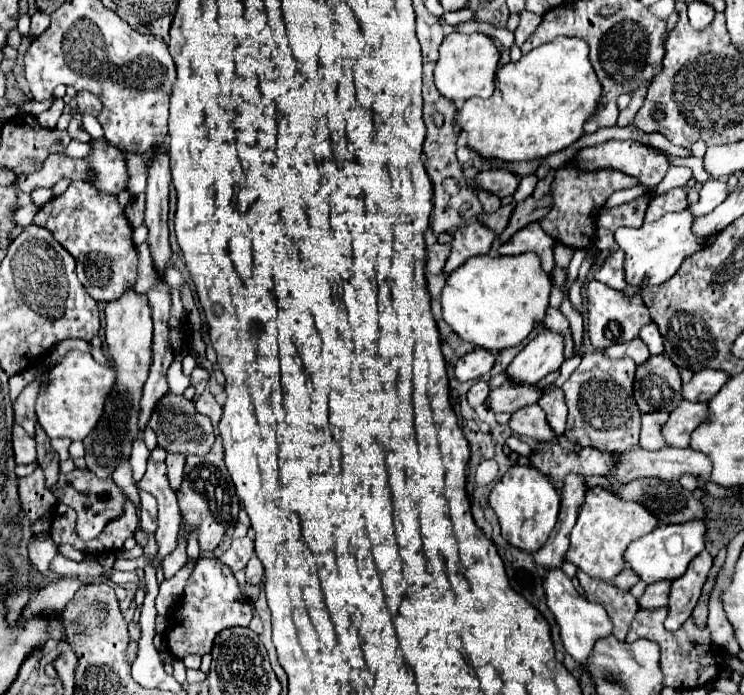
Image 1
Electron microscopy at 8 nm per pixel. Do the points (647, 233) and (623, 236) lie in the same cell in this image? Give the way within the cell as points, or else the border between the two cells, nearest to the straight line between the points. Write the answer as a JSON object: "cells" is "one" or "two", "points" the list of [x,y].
{"cells":"one","points":[[635,234]]}

